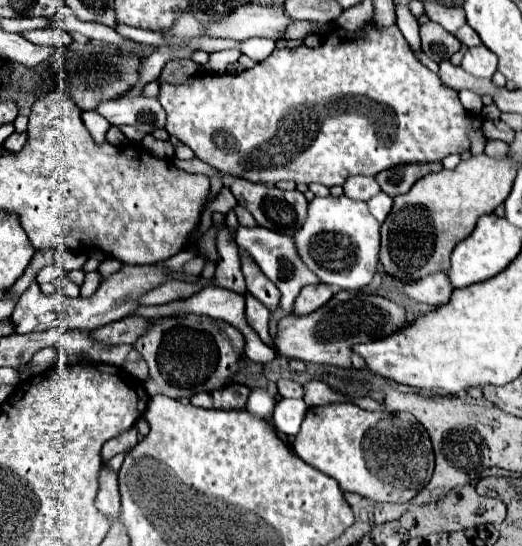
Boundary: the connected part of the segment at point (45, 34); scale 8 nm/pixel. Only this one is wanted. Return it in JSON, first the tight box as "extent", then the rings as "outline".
{"extent":[22,29,72,47],"outline":[[[36,29],[36,31],[22,31],[22,37],[26,37],[32,43],[38,45],[56,45],[56,47],[68,47],[72,43],[72,37],[62,29]]]}

